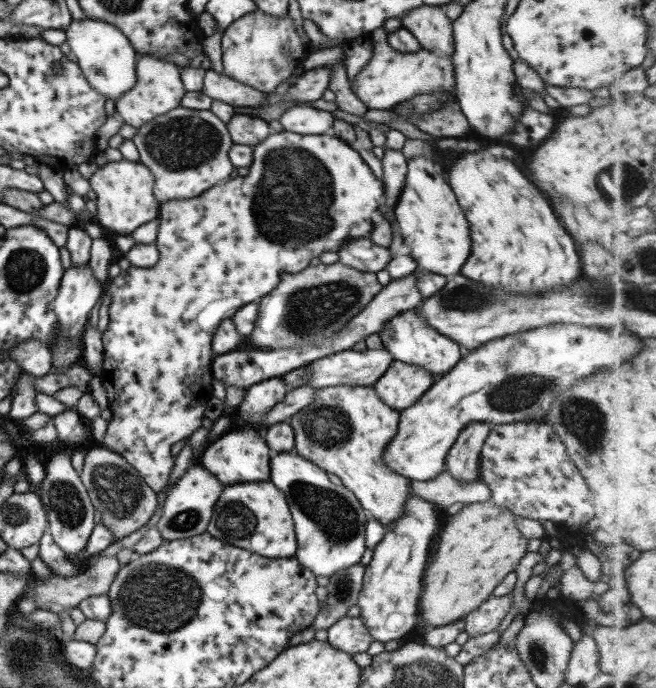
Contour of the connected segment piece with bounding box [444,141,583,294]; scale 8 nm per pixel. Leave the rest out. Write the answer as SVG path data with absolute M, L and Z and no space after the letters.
M491 142L460 152L444 173L462 206L472 234L472 254L461 274L488 286L514 294L542 294L562 290L582 273L581 259L575 242L560 226L548 200L532 182L504 156L494 154Z

